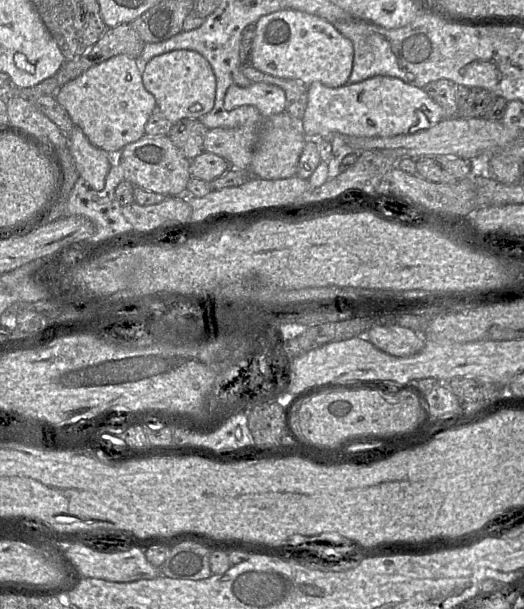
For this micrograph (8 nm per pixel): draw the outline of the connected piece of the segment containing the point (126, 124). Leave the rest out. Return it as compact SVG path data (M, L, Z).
M119 54L91 67L55 93L58 103L69 113L91 144L109 154L119 154L128 144L145 136L145 125L157 110L155 97L146 90L139 62Z

